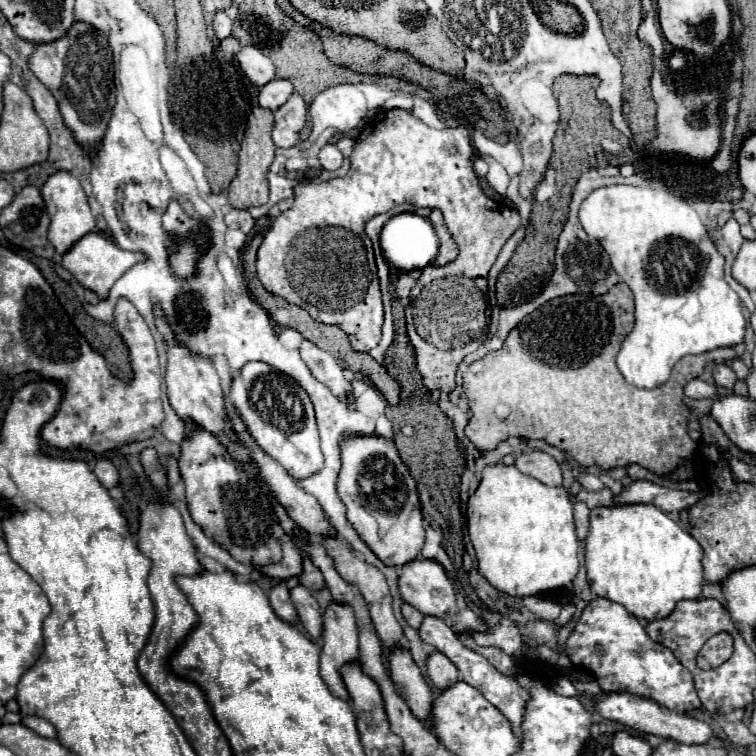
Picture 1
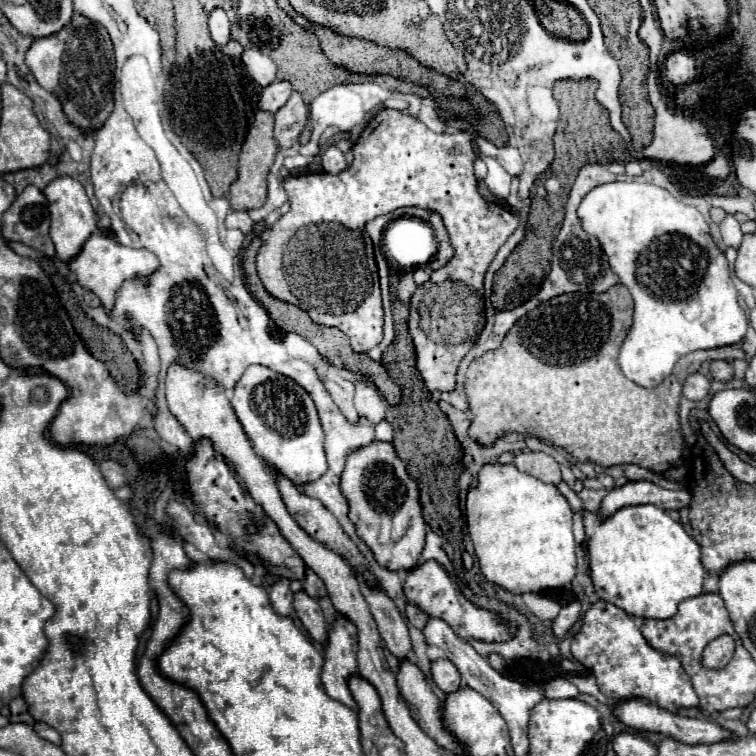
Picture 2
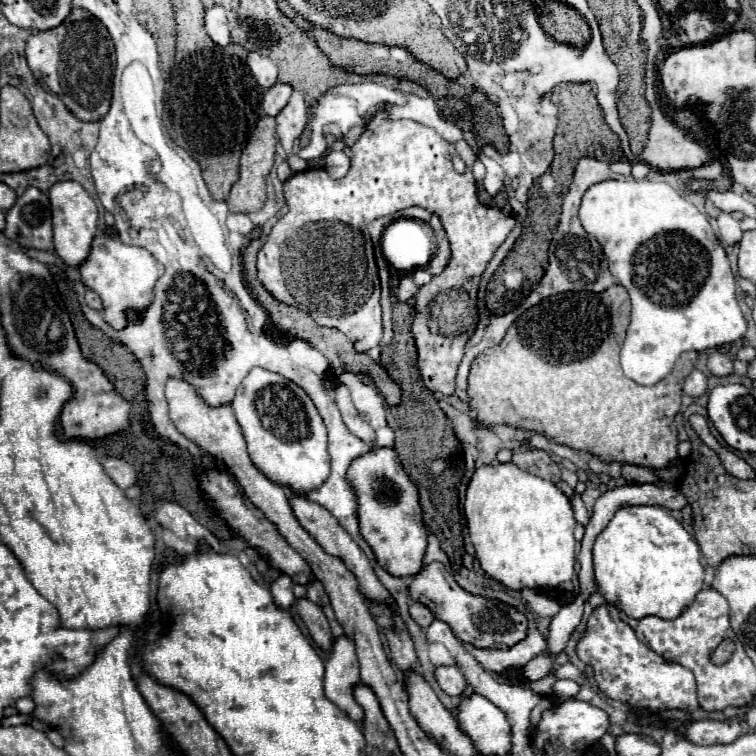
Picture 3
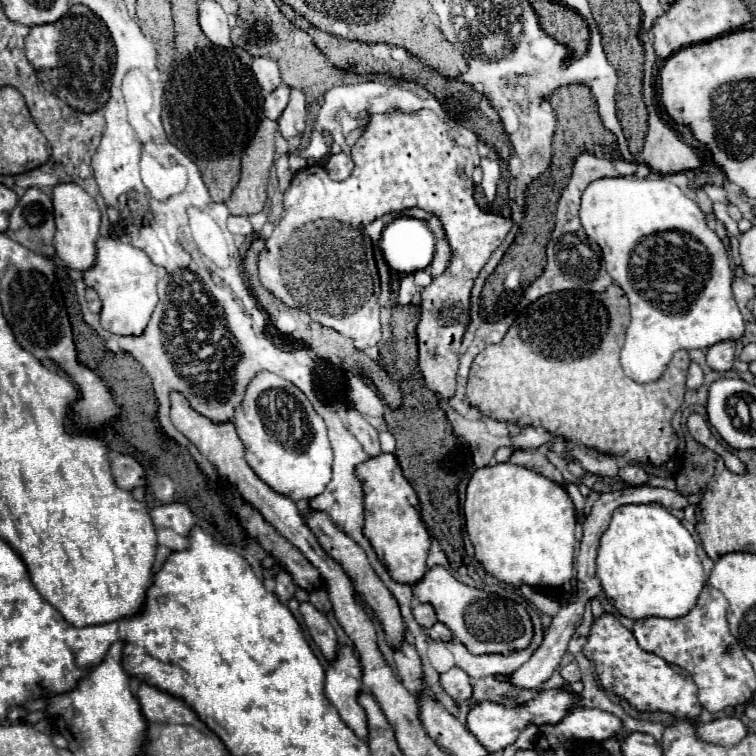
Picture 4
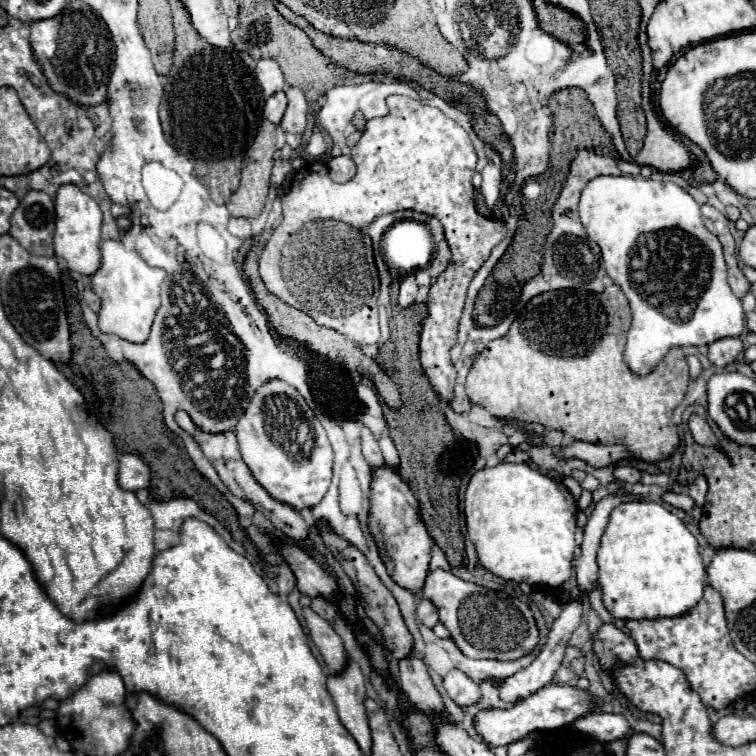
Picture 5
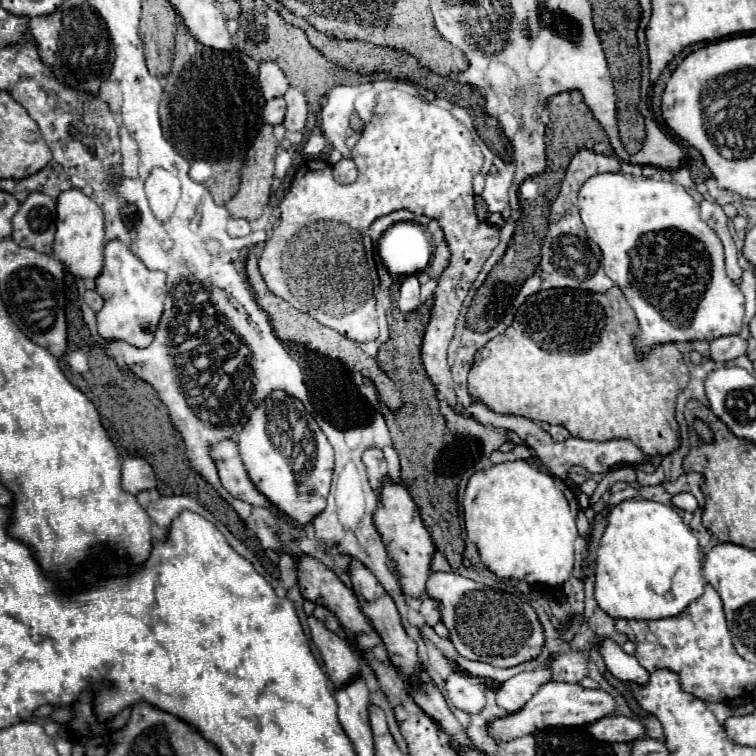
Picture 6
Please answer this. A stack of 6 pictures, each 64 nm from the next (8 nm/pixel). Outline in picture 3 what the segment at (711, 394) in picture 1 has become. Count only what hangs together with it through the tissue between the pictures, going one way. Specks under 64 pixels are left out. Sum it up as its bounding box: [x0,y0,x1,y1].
[684,370,706,396]

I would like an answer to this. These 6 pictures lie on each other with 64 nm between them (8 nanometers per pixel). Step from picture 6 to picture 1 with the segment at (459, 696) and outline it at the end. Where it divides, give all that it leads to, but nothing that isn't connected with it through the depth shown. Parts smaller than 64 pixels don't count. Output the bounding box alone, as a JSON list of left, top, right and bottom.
[426,652,458,690]

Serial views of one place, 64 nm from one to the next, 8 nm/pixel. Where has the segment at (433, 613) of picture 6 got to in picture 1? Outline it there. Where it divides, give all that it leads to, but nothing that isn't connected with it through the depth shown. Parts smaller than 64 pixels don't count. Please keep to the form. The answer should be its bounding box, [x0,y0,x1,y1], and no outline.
[402,604,424,628]

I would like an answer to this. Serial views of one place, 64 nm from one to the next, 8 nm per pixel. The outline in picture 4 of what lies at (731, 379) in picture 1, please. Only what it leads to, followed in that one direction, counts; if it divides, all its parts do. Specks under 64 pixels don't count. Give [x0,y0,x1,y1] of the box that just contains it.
[706,340,736,372]

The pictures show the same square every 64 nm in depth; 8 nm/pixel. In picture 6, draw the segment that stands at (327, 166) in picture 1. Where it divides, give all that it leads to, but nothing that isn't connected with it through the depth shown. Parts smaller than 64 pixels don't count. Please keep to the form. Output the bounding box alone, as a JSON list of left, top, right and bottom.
[332,158,358,184]

